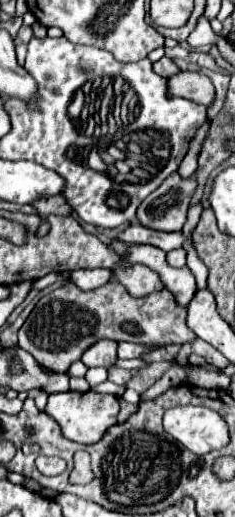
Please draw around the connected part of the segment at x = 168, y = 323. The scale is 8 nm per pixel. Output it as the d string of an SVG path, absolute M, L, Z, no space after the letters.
M73 281L39 299L23 327L19 329L19 347L29 351L37 363L53 373L67 373L69 365L81 359L83 351L99 339L133 341L147 345L193 343L197 335L186 323L187 308L179 307L169 291L157 291L149 297L131 297L127 289L109 281L101 289L81 291Z

